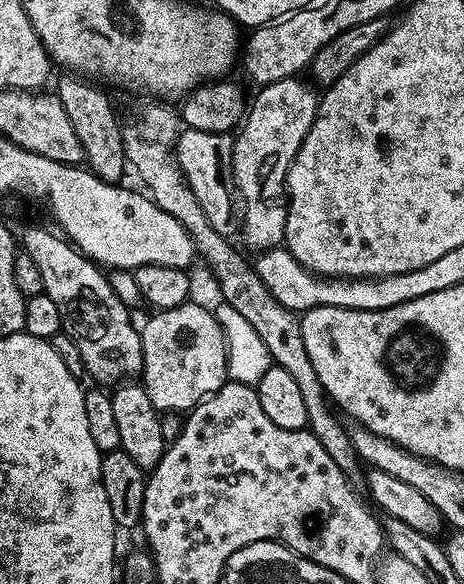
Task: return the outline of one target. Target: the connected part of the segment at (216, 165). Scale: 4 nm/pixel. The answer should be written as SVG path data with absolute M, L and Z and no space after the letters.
M188 127L180 132L179 141L173 147L180 170L187 178L188 187L197 197L197 202L201 203L209 223L213 223L216 231L228 239L234 238L234 233L236 236L241 229L241 213L237 208L237 186L234 176L229 175L232 148L232 138L226 133L211 134L209 131Z

